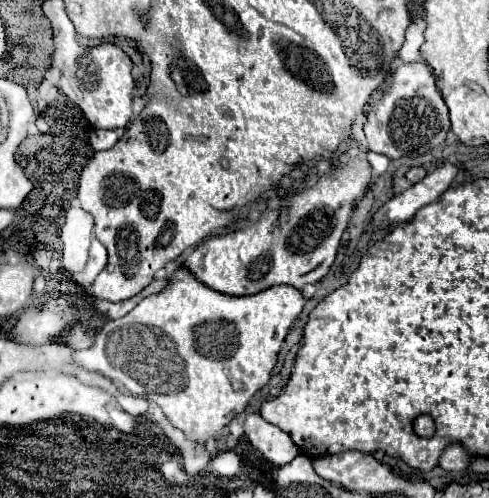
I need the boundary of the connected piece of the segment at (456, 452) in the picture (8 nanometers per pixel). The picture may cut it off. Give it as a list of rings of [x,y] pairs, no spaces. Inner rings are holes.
[[[453,442],[449,448],[443,450],[441,458],[439,458],[439,466],[443,466],[443,470],[467,470],[473,462],[473,454],[465,452],[465,448],[457,442]]]

